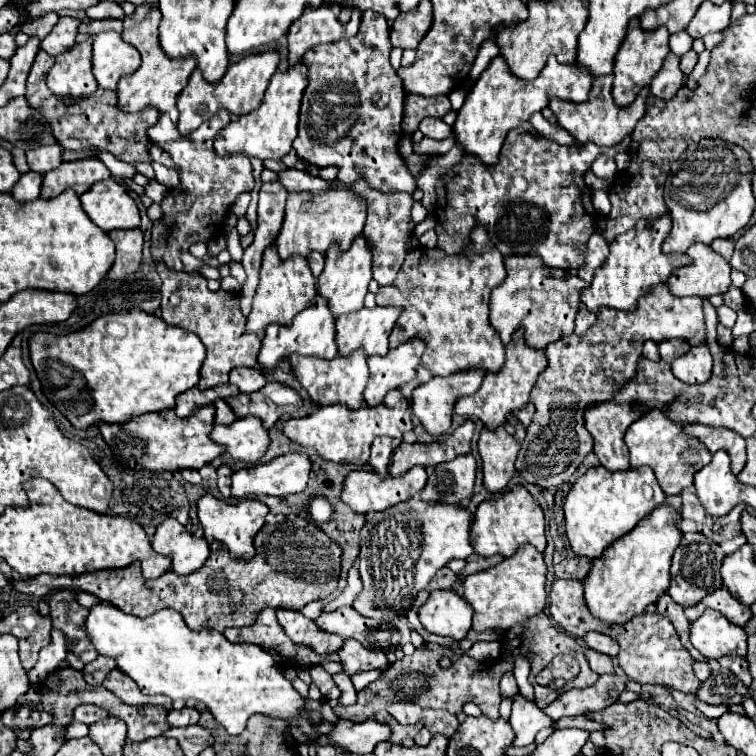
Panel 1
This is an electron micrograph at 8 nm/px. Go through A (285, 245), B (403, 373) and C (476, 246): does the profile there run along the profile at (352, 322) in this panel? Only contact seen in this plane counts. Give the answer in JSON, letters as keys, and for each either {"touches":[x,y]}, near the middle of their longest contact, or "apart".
{"A":"apart","B":{"touches":[379,355]},"C":{"touches":[395,321]}}

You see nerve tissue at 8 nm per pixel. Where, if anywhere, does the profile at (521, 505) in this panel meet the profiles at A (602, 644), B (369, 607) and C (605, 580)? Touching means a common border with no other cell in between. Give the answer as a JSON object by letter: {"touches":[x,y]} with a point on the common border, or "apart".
{"A":"apart","B":{"touches":[469,534]},"C":"apart"}

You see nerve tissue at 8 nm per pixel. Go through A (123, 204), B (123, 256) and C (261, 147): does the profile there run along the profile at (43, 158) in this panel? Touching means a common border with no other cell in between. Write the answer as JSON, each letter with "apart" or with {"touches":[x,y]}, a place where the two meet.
{"A":"apart","B":"apart","C":"apart"}

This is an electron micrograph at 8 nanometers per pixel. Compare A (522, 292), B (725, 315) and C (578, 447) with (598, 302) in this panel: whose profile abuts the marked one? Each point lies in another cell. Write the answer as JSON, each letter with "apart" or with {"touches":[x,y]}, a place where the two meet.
{"A":{"touches":[582,292]},"B":"apart","C":{"touches":[636,306]}}

